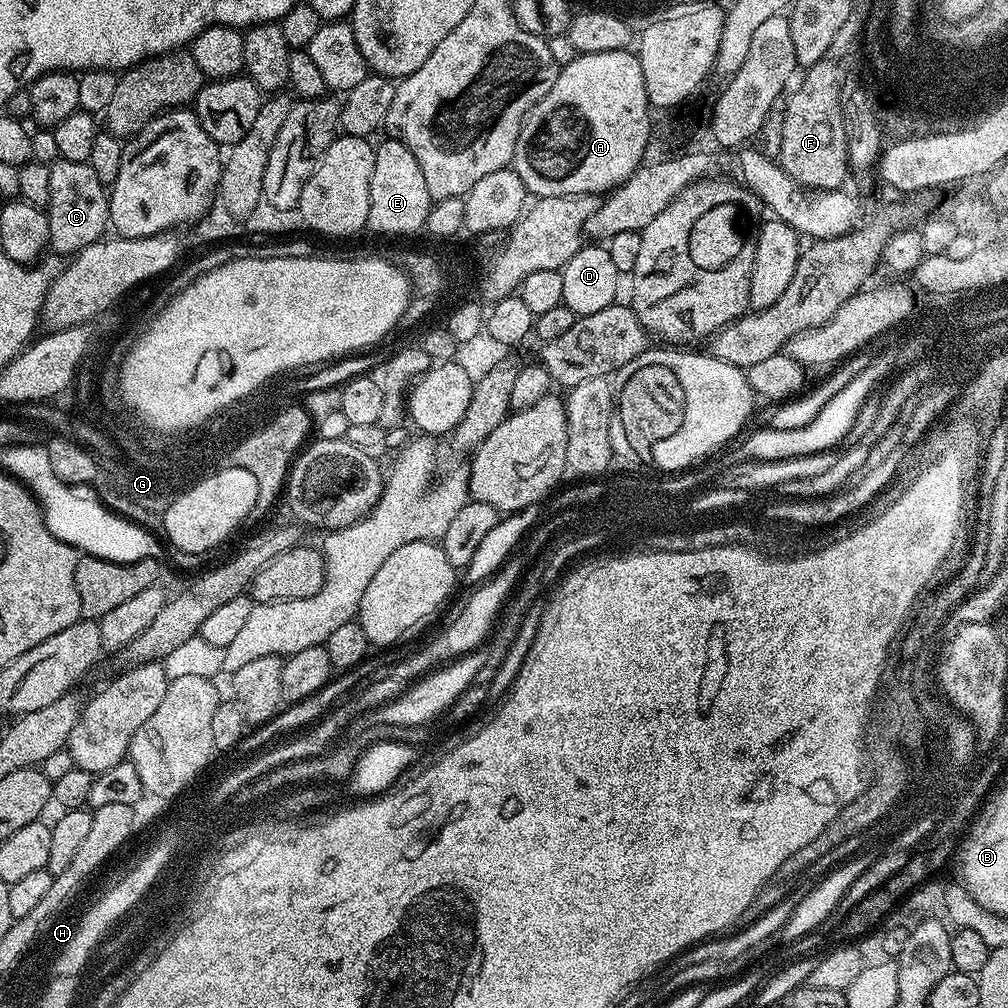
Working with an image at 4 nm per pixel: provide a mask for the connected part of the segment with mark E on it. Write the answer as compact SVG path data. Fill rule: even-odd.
M387 138L375 145L374 178L370 178L370 214L367 231L381 232L384 236L412 236L425 231L424 223L433 206L430 190L426 190L426 178L418 158L399 138Z

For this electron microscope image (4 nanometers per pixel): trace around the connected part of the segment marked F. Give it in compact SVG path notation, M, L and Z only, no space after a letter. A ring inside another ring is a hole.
M832 58L819 60L799 77L800 85L787 97L786 120L783 123L782 150L778 162L804 188L836 190L850 175L845 127L839 92L842 72Z

